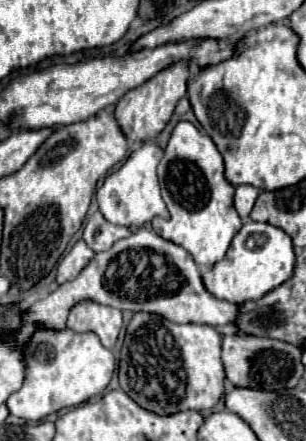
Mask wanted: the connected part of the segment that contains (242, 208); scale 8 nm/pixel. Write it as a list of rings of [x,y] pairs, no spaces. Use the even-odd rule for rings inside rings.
[[[239,185],[239,187],[235,187],[235,207],[237,207],[237,211],[241,213],[243,219],[249,217],[251,209],[255,205],[257,195],[259,195],[259,191],[255,187],[251,187],[251,185]]]

